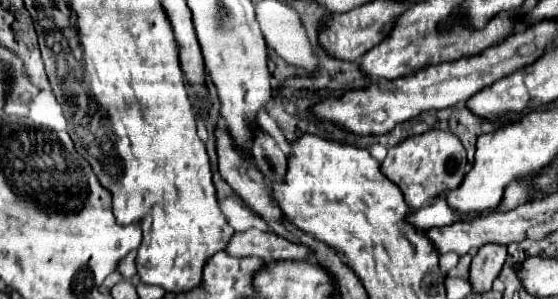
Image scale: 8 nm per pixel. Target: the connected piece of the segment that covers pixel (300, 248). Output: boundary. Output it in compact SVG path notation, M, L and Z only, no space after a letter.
M250 228L246 232L236 232L226 246L230 256L258 256L266 262L276 260L310 260L312 250L304 244L288 242L274 232L262 232Z

